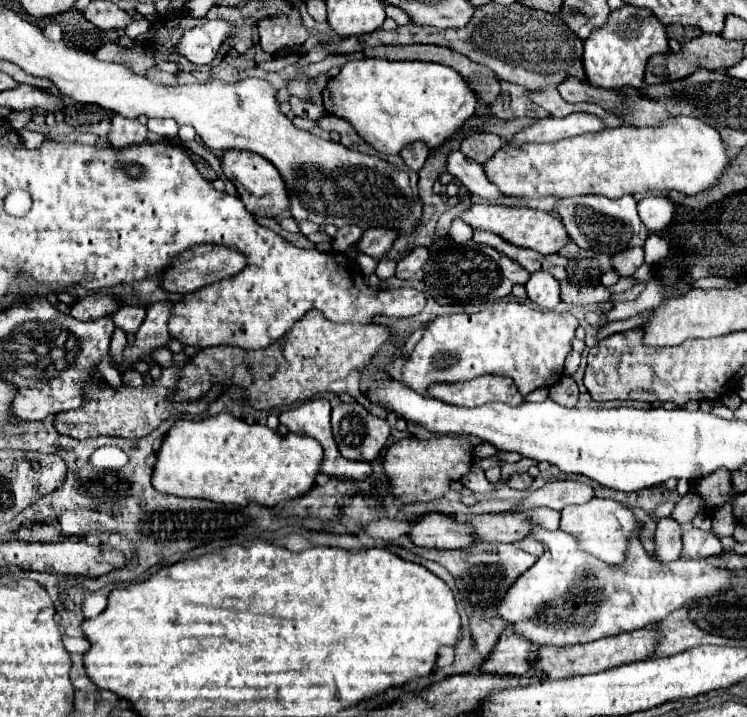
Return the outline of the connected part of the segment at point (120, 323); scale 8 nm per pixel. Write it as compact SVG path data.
M123 305L119 307L113 315L115 327L121 327L125 333L129 331L137 331L145 319L145 307L137 307L137 305Z

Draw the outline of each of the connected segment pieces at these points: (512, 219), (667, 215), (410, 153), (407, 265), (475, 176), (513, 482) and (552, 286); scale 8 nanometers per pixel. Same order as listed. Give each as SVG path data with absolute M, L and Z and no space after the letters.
M471 205L461 215L461 219L475 229L493 231L493 233L501 235L505 241L509 241L517 247L533 249L541 255L559 253L569 243L569 233L567 233L565 225L551 211L539 211L539 209L529 209L529 207L507 207L507 205Z
M649 195L639 201L639 217L649 231L663 231L673 223L675 205L667 195Z
M415 141L415 143L407 145L399 155L403 157L403 161L405 161L413 171L421 171L421 167L423 167L427 155L429 155L429 147L427 147L423 141Z
M415 247L407 257L397 263L397 277L399 279L423 279L425 277L425 263L429 261L429 251L425 247Z
M451 151L447 155L447 173L457 177L471 191L471 195L479 195L483 199L503 197L503 193L485 177L483 165L477 165L473 159L465 157L461 151Z
M513 473L509 479L507 479L507 485L511 489L529 489L533 483L533 477L529 473Z
M539 271L533 273L531 279L525 285L527 295L533 303L541 305L543 309L555 309L559 305L559 281L547 273L547 271Z

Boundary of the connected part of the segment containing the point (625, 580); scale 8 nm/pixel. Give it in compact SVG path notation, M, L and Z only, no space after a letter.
M533 529L533 539L545 545L545 553L527 569L505 593L497 605L497 615L505 619L513 631L535 645L583 645L611 635L631 633L657 621L693 599L709 597L729 589L731 571L715 567L709 561L677 559L659 563L647 555L637 534L627 547L627 559L619 565L609 565L577 545L569 533Z

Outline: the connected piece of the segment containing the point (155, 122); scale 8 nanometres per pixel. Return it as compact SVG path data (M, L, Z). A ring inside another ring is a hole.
M149 119L147 129L161 135L161 137L175 137L179 125L173 119Z

